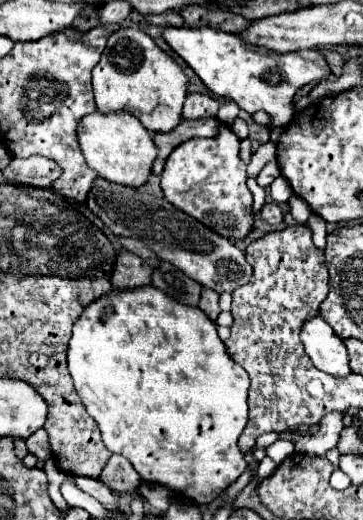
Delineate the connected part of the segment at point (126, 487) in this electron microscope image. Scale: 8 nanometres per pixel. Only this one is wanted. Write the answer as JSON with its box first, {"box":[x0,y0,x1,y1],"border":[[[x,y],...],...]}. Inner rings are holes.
{"box":[99,458,141,494],"border":[[[111,458],[103,468],[103,474],[99,476],[99,480],[119,494],[135,494],[141,484],[139,474],[125,458]]]}

